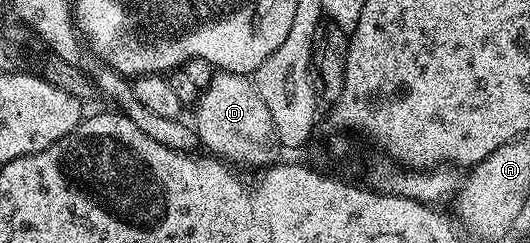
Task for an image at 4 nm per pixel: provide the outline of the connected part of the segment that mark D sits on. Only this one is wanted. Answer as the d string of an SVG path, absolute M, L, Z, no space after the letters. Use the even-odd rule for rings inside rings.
M228 72L214 73L200 91L195 109L197 141L202 147L205 145L209 149L206 151L210 155L237 168L268 168L282 157L280 154L283 154L283 147L275 132L275 120L271 120L271 112L267 109L267 104L263 104L263 96L259 96L257 83L252 77Z

